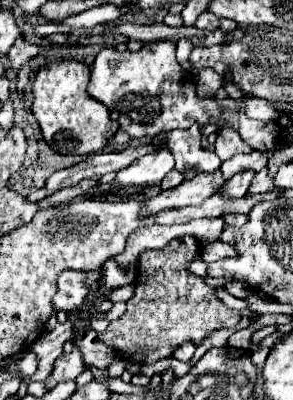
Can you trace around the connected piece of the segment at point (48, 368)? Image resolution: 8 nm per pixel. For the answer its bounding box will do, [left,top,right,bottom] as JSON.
[30,323,72,381]

